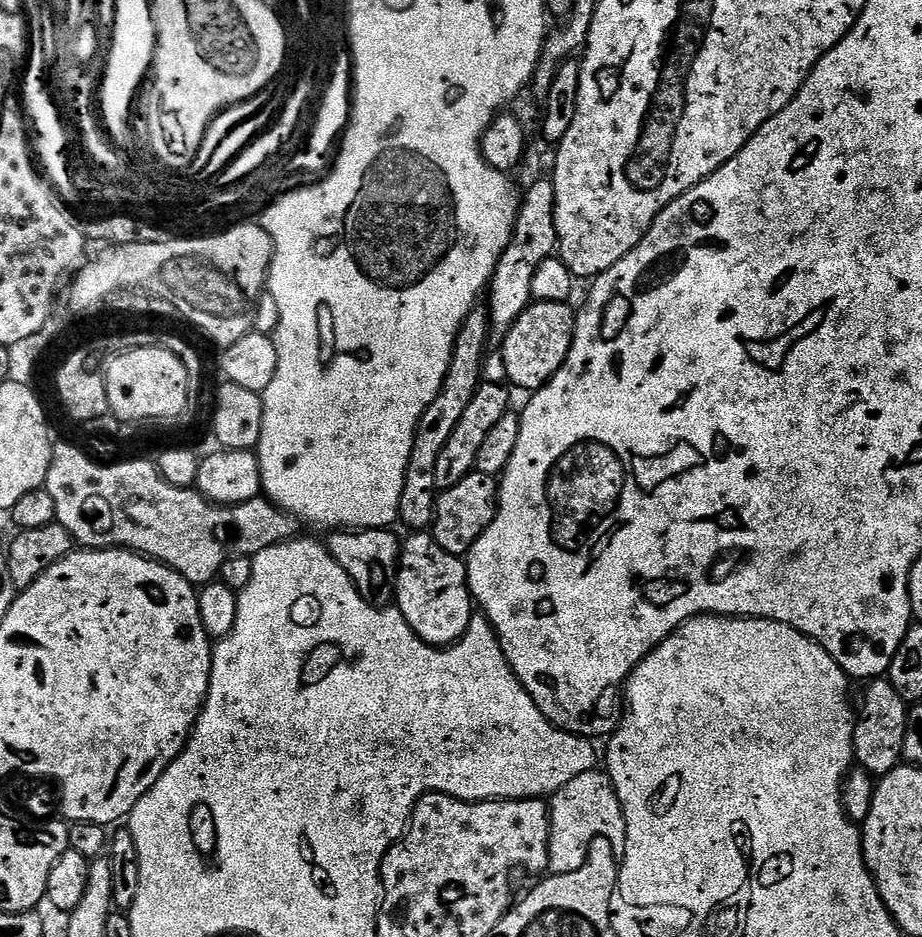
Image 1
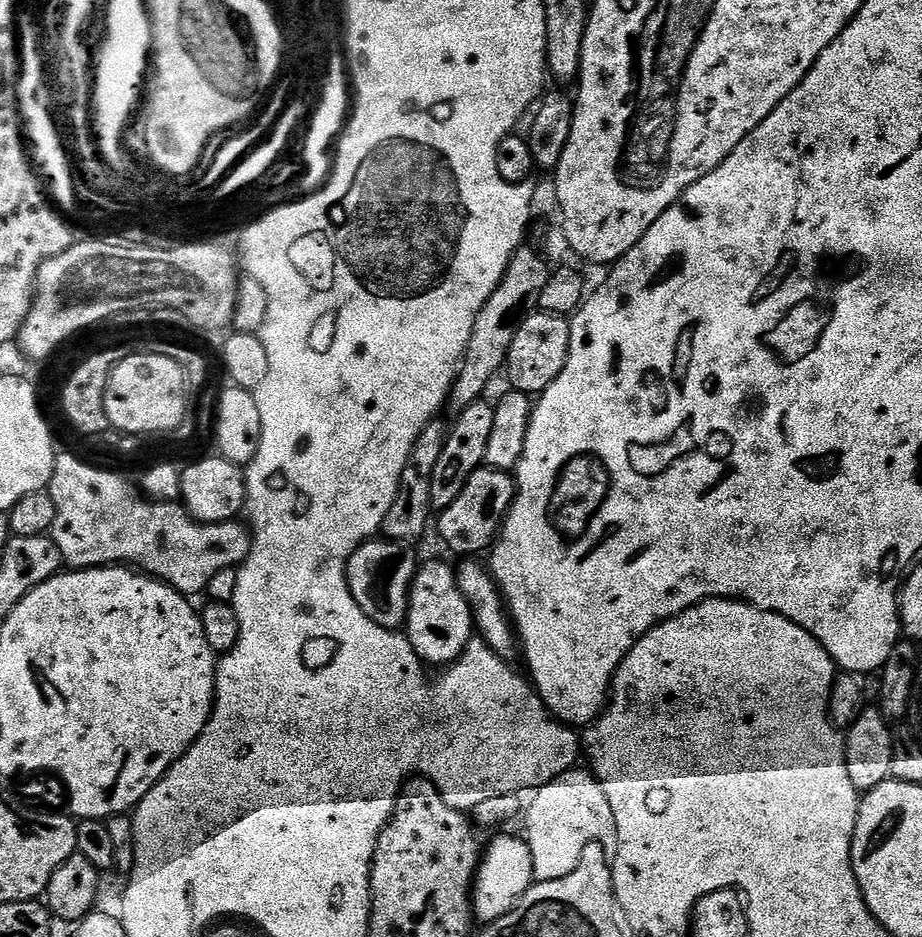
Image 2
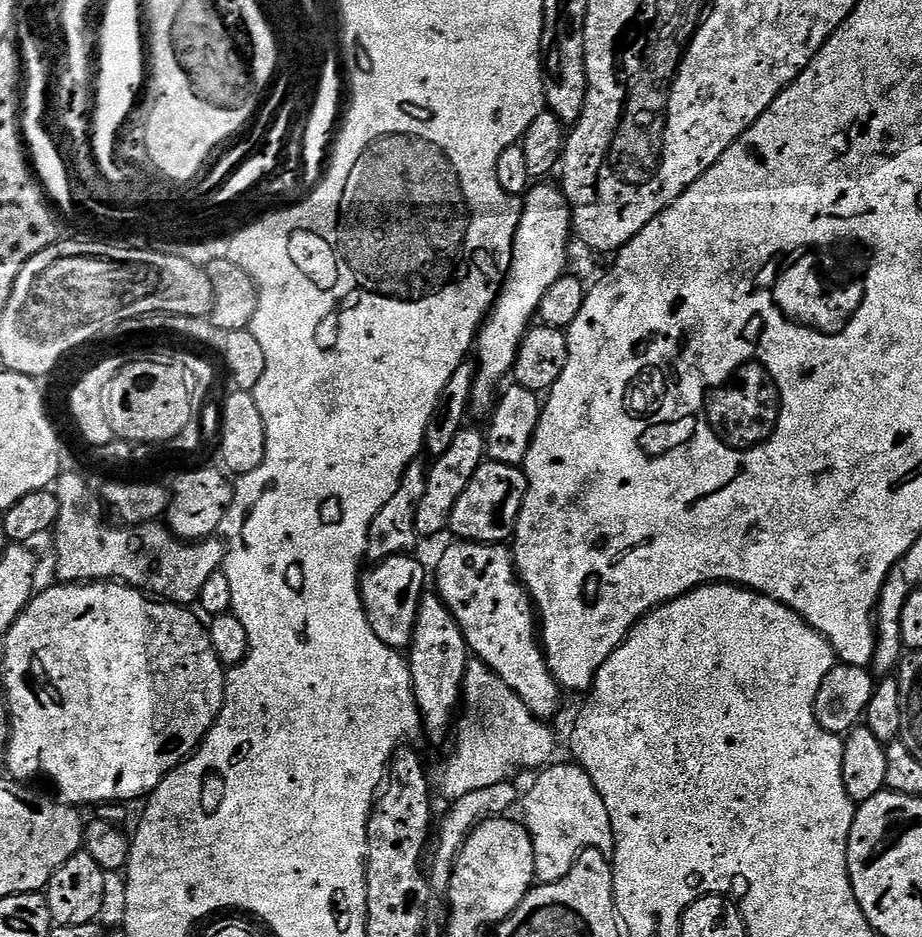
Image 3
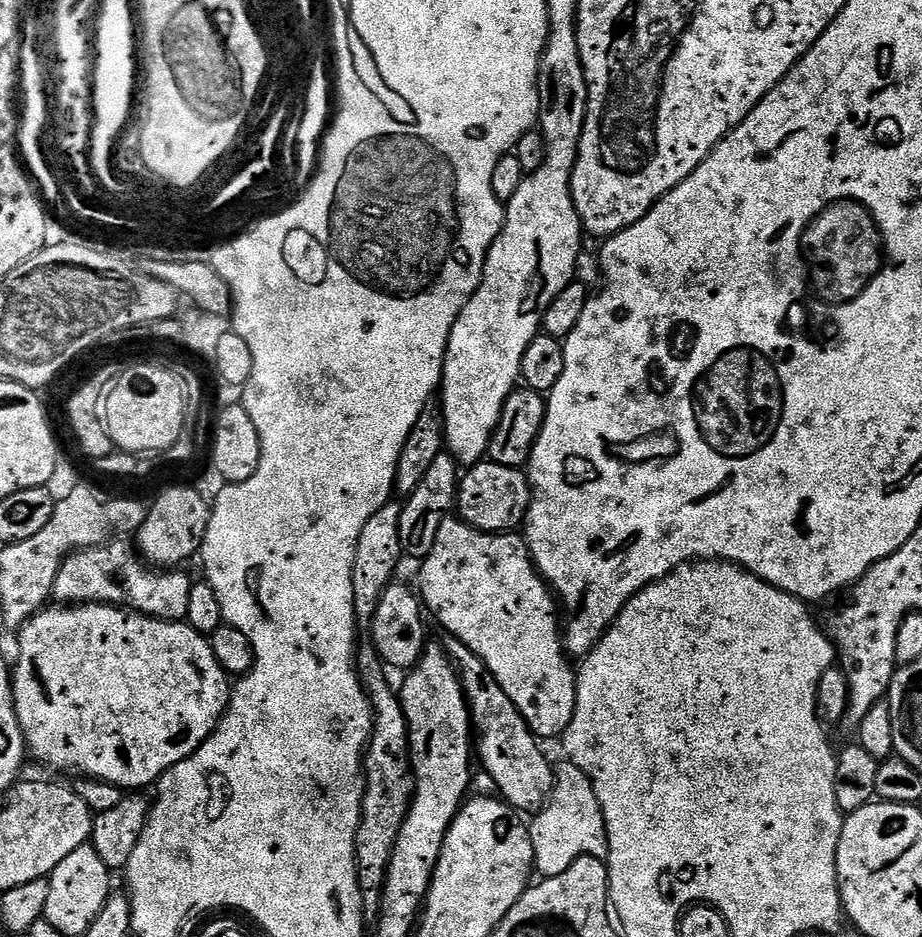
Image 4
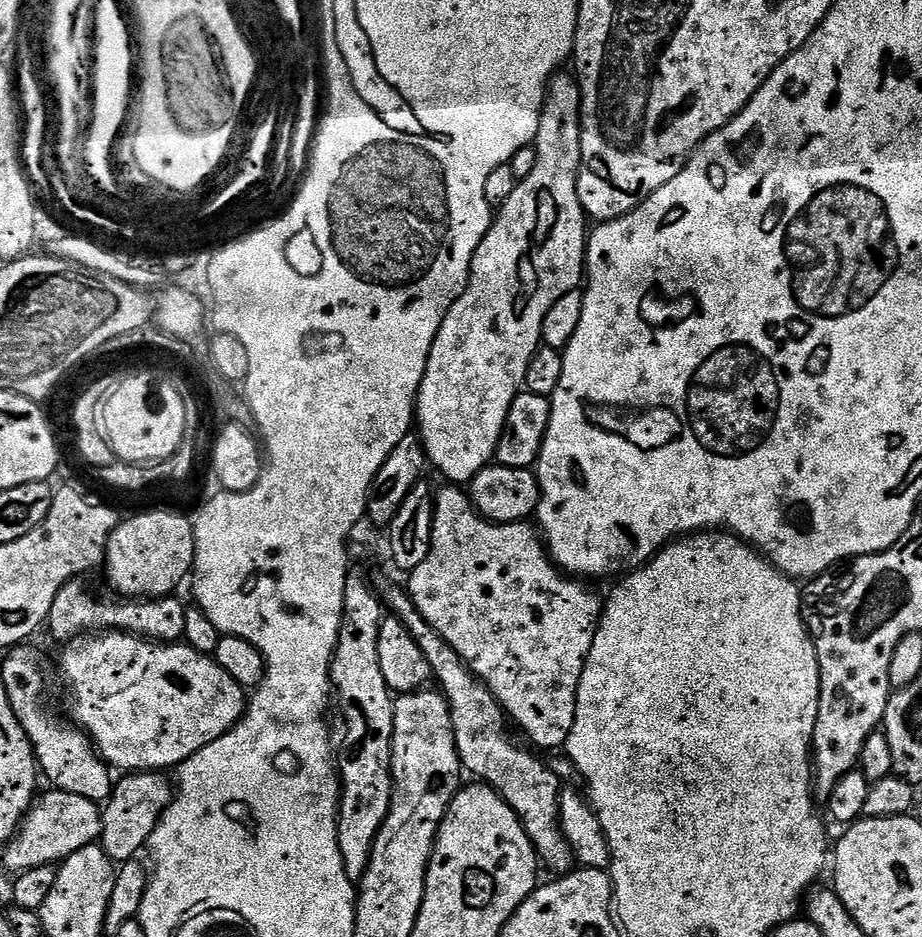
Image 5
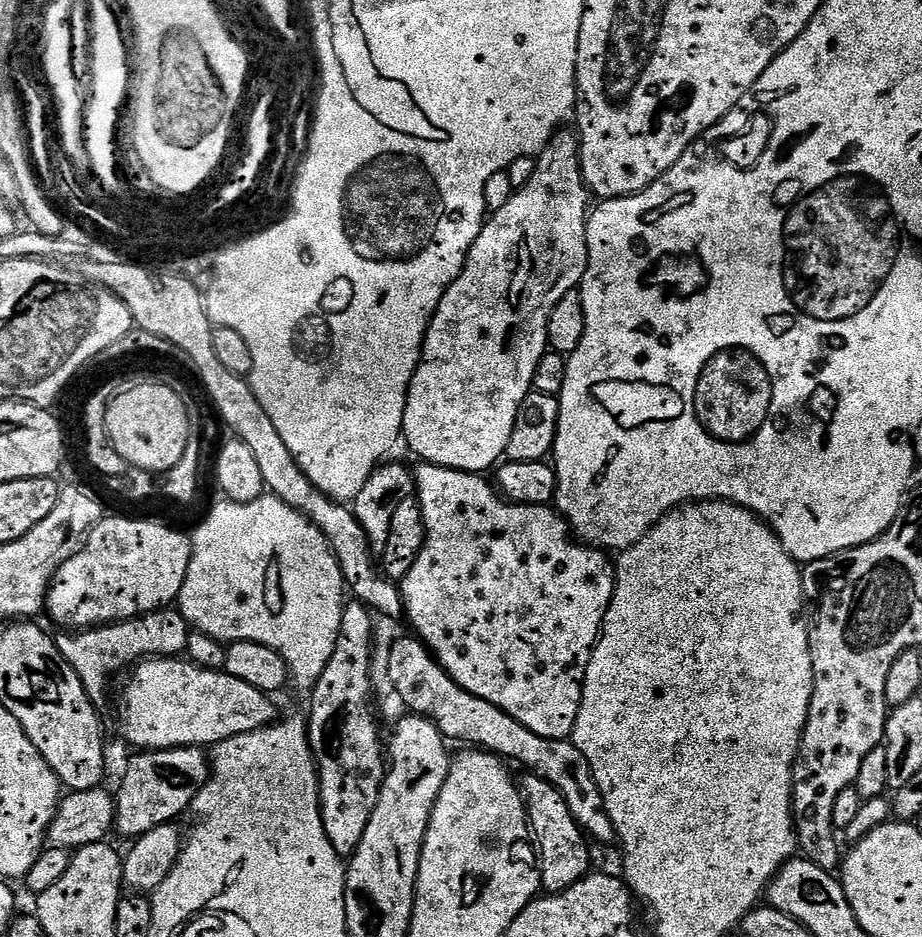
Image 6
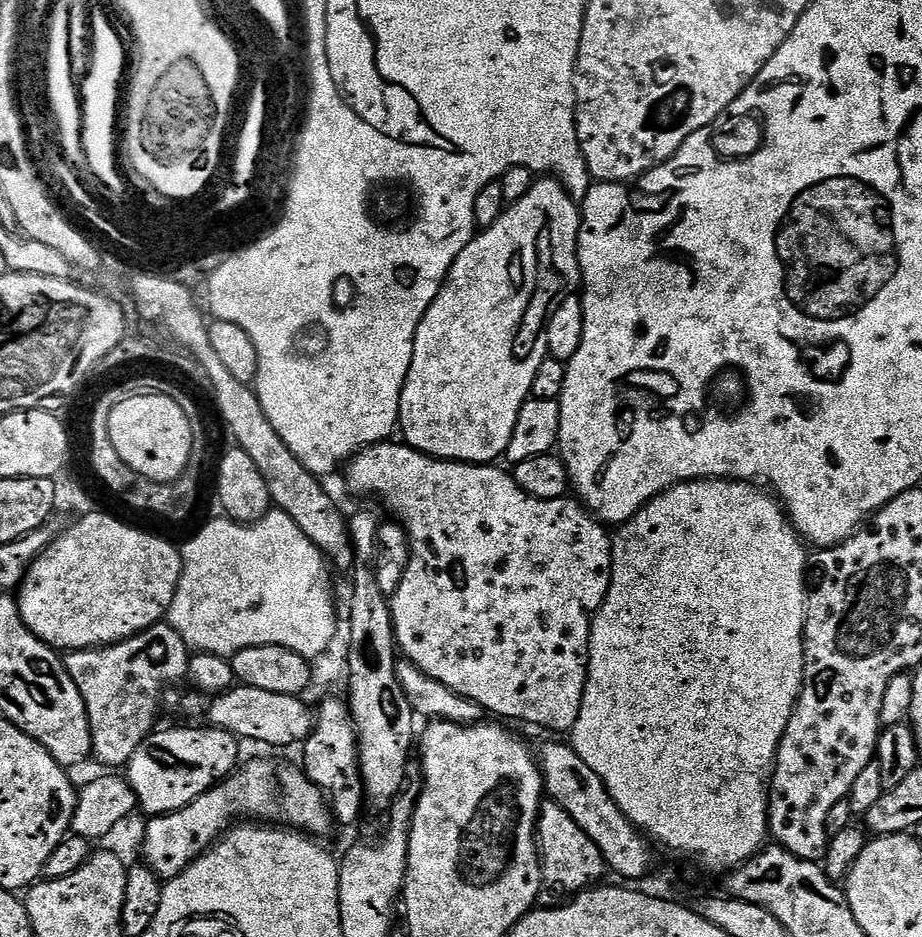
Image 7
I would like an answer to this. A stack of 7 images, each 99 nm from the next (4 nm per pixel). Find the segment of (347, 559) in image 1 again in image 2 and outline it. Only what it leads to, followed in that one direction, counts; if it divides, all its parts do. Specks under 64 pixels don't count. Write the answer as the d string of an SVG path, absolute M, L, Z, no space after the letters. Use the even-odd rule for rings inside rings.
M373 538L354 550L348 560L348 589L354 594L354 602L366 614L368 623L382 626L385 630L400 630L408 619L408 595L412 592L412 579L416 576L418 559L407 543L387 538Z

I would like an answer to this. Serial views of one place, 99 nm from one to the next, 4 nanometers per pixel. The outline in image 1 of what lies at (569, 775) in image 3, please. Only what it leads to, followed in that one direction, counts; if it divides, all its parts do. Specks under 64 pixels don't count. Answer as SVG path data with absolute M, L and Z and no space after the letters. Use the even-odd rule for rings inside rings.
M597 770L578 774L574 782L566 782L562 790L550 797L548 810L550 818L550 850L548 851L548 872L554 876L574 874L574 870L586 862L594 838L606 838L614 846L617 858L626 850L626 818L618 802L612 780L607 771Z

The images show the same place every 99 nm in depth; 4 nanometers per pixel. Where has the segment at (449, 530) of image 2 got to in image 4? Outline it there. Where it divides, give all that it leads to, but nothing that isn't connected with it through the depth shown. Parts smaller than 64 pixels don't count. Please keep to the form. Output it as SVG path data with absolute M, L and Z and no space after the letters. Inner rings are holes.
M481 462L471 465L461 475L456 494L459 519L483 532L511 532L519 529L532 500L532 487L521 469Z

